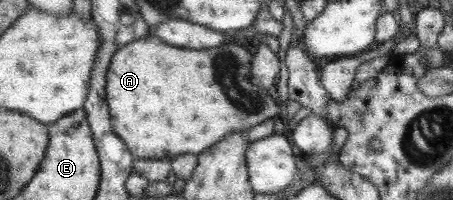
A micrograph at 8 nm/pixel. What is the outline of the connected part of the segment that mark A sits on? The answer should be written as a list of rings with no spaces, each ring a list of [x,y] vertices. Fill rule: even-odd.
[[[141,38],[137,42],[131,42],[123,48],[119,48],[119,52],[115,54],[111,67],[107,73],[107,103],[110,107],[111,120],[115,132],[126,142],[129,150],[134,154],[136,160],[172,160],[181,156],[181,154],[193,153],[200,155],[204,150],[210,149],[214,144],[222,141],[223,138],[229,137],[230,134],[239,133],[240,130],[253,128],[269,118],[275,118],[283,114],[283,108],[280,106],[275,93],[265,93],[261,89],[251,84],[251,60],[253,56],[237,44],[223,44],[219,48],[211,48],[211,50],[187,50],[187,48],[177,48],[177,46],[169,46],[159,38]]]

